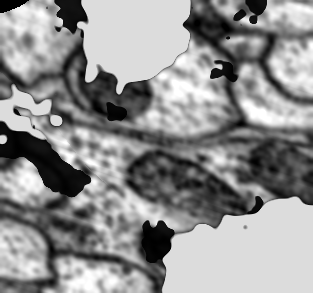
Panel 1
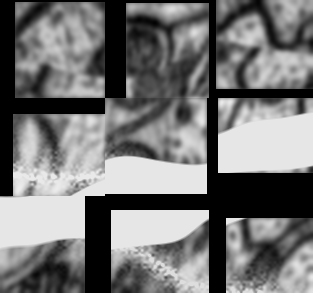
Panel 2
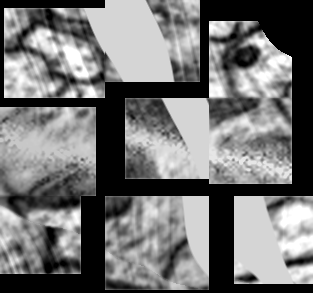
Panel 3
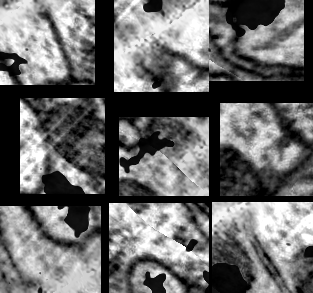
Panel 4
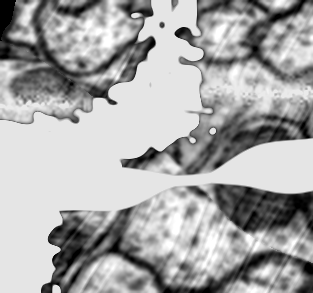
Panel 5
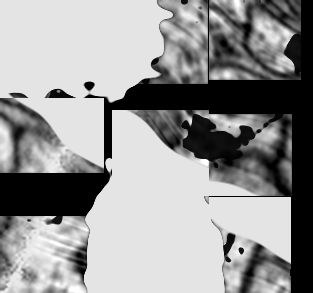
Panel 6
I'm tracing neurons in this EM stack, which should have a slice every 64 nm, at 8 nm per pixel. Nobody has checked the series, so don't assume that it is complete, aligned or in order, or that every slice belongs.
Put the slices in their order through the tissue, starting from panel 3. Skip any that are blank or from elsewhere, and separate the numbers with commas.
3, 6, 4, 1, 5, 2

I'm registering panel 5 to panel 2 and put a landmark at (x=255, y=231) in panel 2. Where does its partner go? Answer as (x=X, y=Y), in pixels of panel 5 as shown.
(x=207, y=45)

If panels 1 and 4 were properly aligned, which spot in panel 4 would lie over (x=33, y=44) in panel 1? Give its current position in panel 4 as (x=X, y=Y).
(x=273, y=34)

